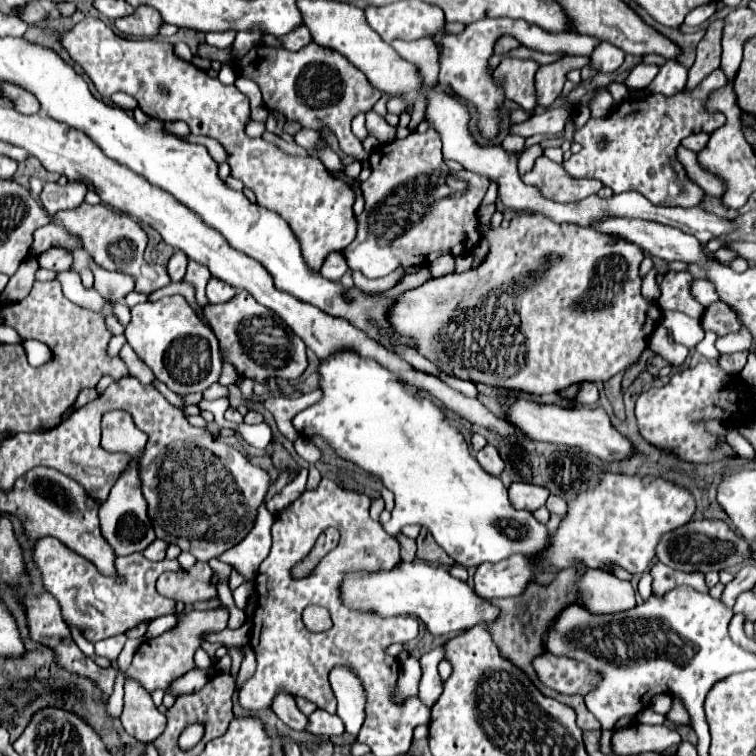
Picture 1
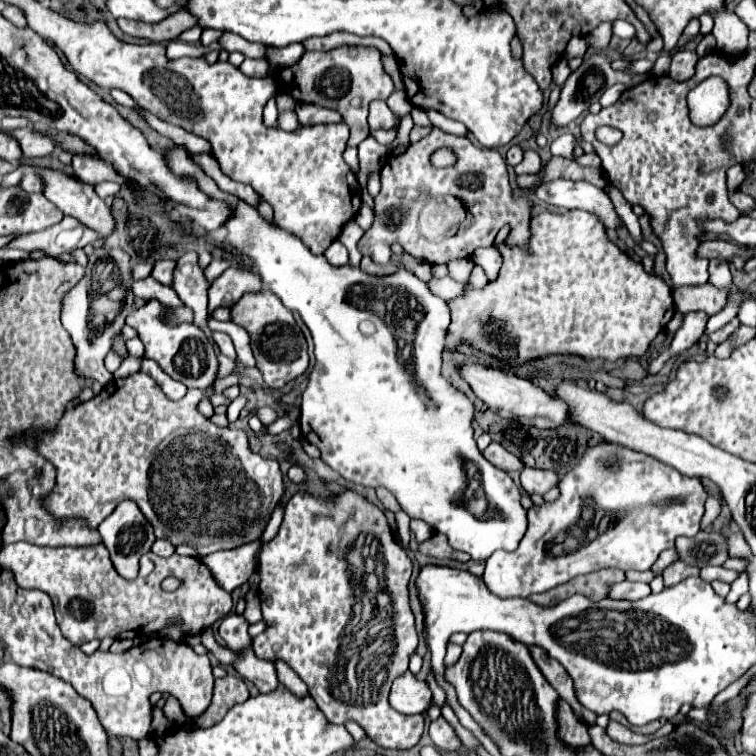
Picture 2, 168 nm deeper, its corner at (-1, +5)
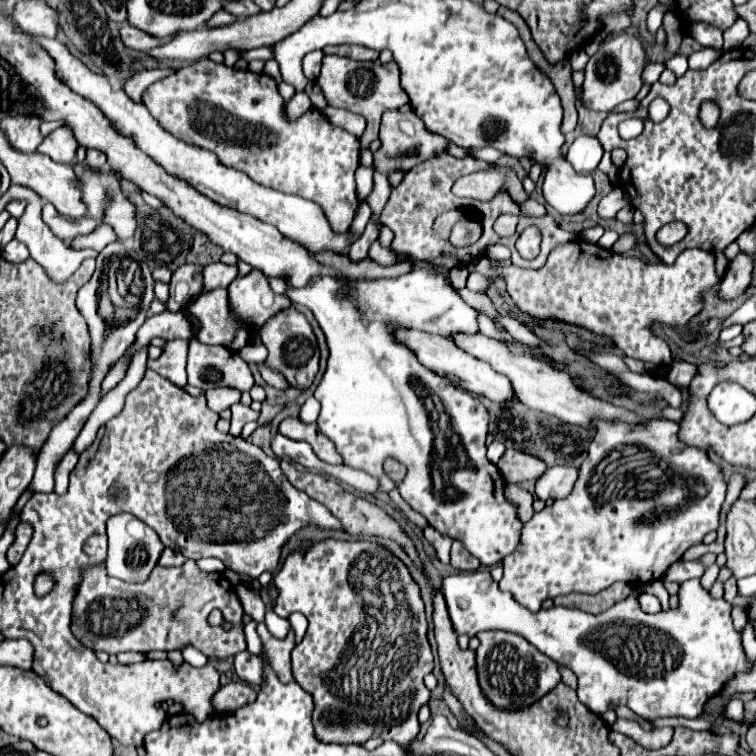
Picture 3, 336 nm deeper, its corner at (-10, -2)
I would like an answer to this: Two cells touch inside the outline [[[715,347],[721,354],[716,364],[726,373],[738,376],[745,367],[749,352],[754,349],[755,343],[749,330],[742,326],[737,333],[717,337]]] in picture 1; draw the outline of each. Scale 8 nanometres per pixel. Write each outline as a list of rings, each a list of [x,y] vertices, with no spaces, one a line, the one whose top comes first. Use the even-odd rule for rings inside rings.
[[[745,326],[737,333],[727,333],[726,336],[717,337],[715,347],[720,354],[750,352],[755,347],[751,333]]]
[[[749,352],[721,354],[716,364],[726,373],[738,376],[745,367],[748,357]]]

